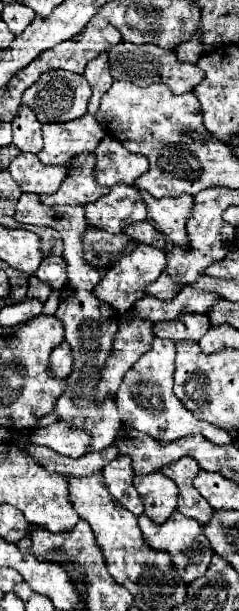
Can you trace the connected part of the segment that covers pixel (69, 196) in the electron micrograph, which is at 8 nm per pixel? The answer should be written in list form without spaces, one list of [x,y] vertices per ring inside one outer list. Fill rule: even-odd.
[[[78,154],[74,156],[76,164],[72,170],[72,176],[64,180],[58,192],[40,196],[40,200],[46,206],[56,206],[56,204],[88,204],[92,200],[98,200],[108,192],[108,188],[98,186],[94,176],[92,176],[92,164],[94,164],[94,154]]]

